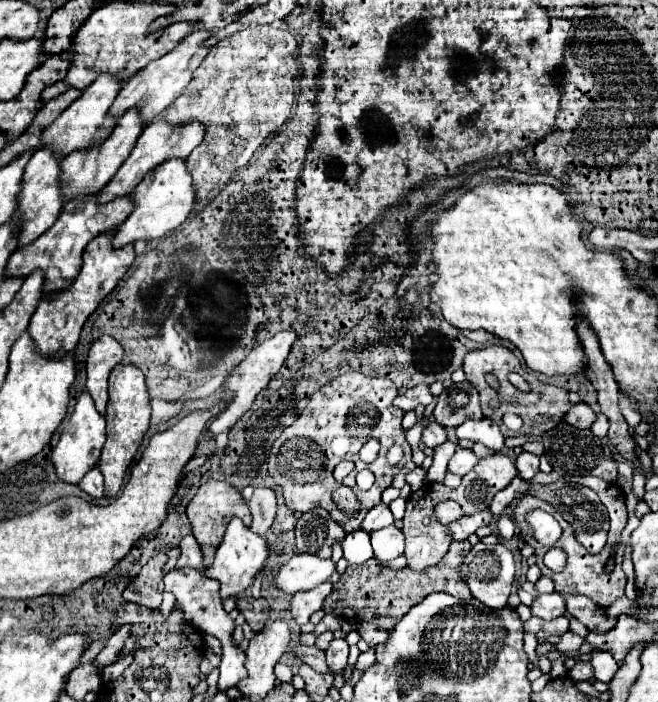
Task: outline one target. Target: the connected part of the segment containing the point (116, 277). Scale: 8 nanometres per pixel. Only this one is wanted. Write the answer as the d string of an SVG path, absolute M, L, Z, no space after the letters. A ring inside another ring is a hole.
M114 231L102 233L96 239L92 239L84 253L84 265L76 281L70 289L64 289L60 293L54 293L52 299L42 299L32 321L28 327L28 333L32 335L32 341L36 343L36 351L46 357L60 357L68 355L76 349L78 337L82 331L82 325L86 319L94 313L94 309L100 305L100 301L118 285L118 281L124 277L128 267L134 261L134 247L126 245L122 249L112 249L112 235Z

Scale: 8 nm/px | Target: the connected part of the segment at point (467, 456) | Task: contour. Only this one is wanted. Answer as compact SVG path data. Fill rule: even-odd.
M456 447L456 453L450 457L448 471L450 471L450 473L456 473L456 475L466 475L468 471L472 471L472 467L474 467L478 461L480 461L480 459L474 455L472 449Z

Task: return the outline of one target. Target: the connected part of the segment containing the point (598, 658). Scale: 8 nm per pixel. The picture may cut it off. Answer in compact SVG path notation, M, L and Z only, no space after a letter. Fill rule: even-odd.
M592 651L592 667L594 667L596 679L604 683L610 683L614 673L618 671L616 660L605 651Z

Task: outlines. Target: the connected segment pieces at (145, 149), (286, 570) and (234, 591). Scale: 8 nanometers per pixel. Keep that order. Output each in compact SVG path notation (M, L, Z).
M162 117L152 121L148 127L144 127L142 135L138 137L138 143L136 147L132 149L130 157L122 163L122 167L118 169L118 173L112 177L112 181L100 191L98 195L98 203L108 203L112 201L114 197L124 197L124 195L130 195L136 187L136 183L140 183L140 179L144 179L144 175L148 171L152 171L152 167L158 167L160 163L168 161L168 159L186 159L192 149L204 139L204 125L198 123L198 121L192 121L192 123L184 123L184 125L176 125L172 127L170 123L166 123Z
M300 553L278 569L276 587L290 595L308 591L318 583L324 583L334 573L334 569L336 565L332 563L332 559L320 559L316 555Z
M232 519L228 523L224 541L220 543L218 551L216 551L216 559L214 565L208 567L204 571L206 577L220 581L220 597L228 599L228 597L236 597L238 593L242 593L244 589L248 589L256 577L258 571L262 571L266 559L270 557L270 549L266 545L266 539L256 535L250 527L246 527L240 519Z

